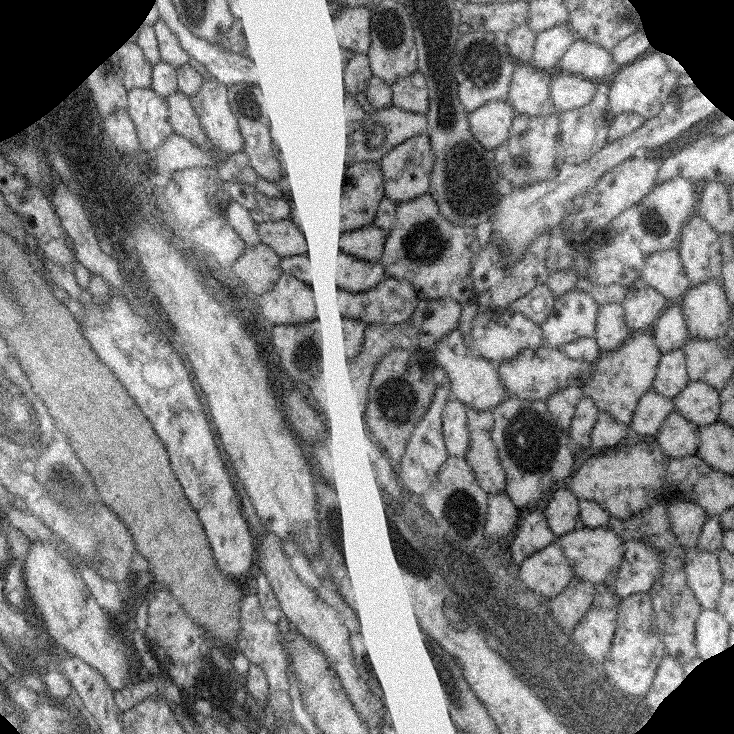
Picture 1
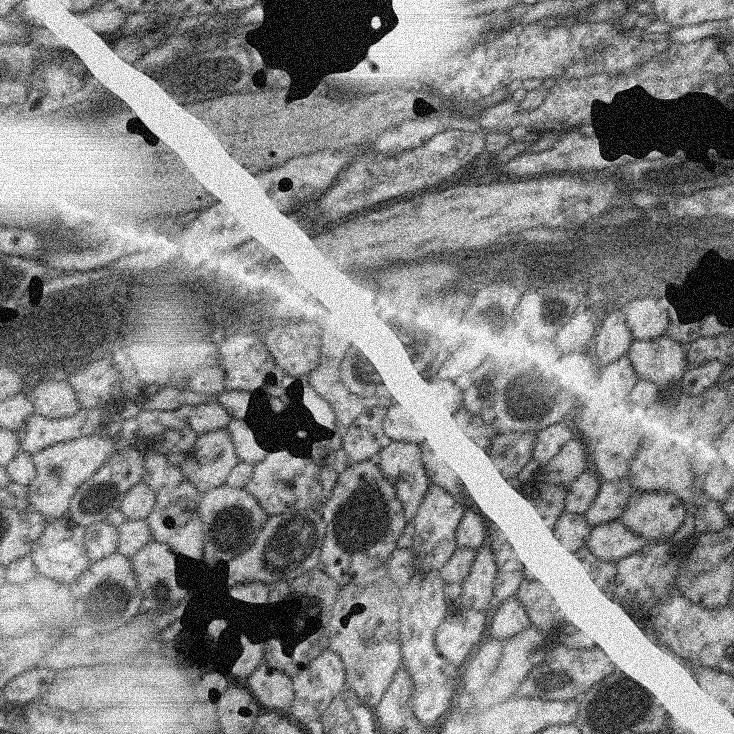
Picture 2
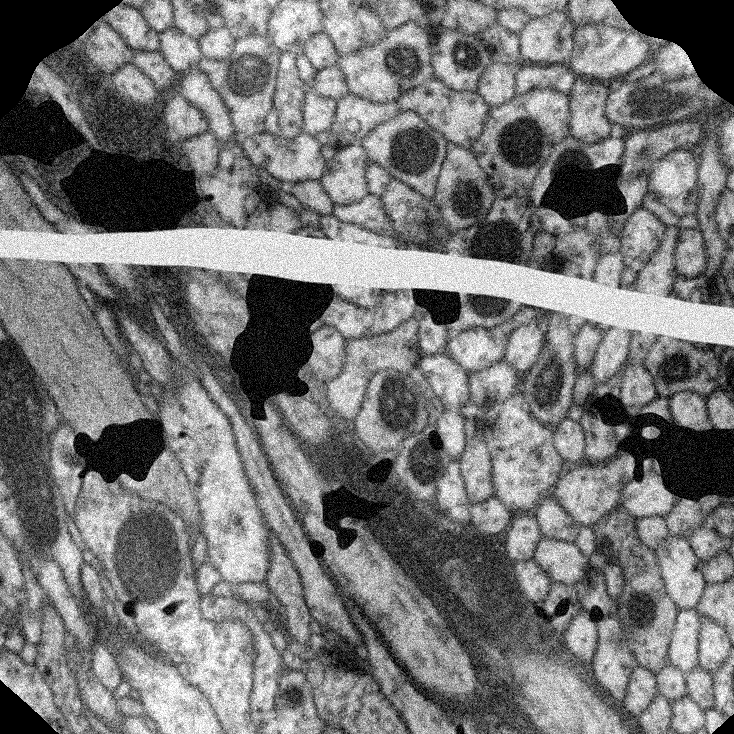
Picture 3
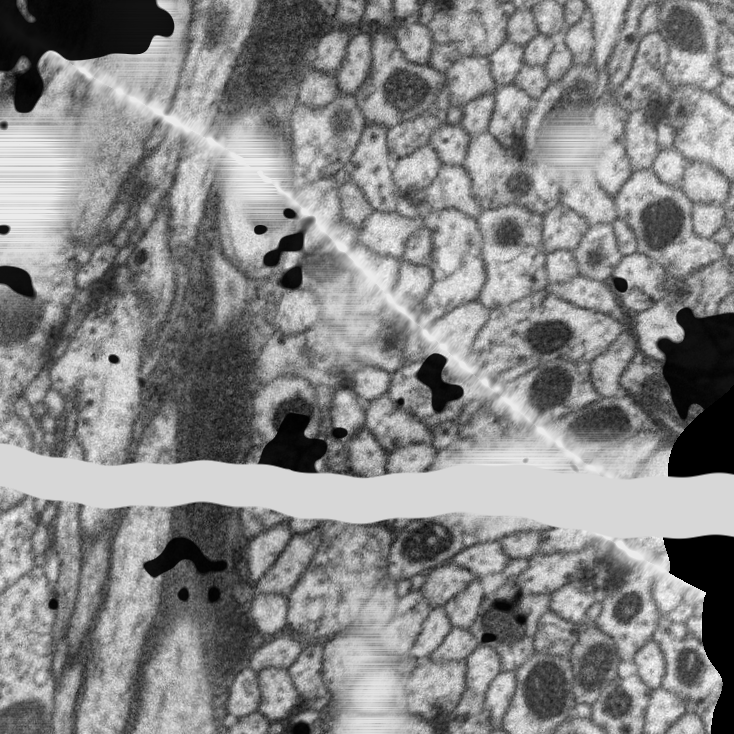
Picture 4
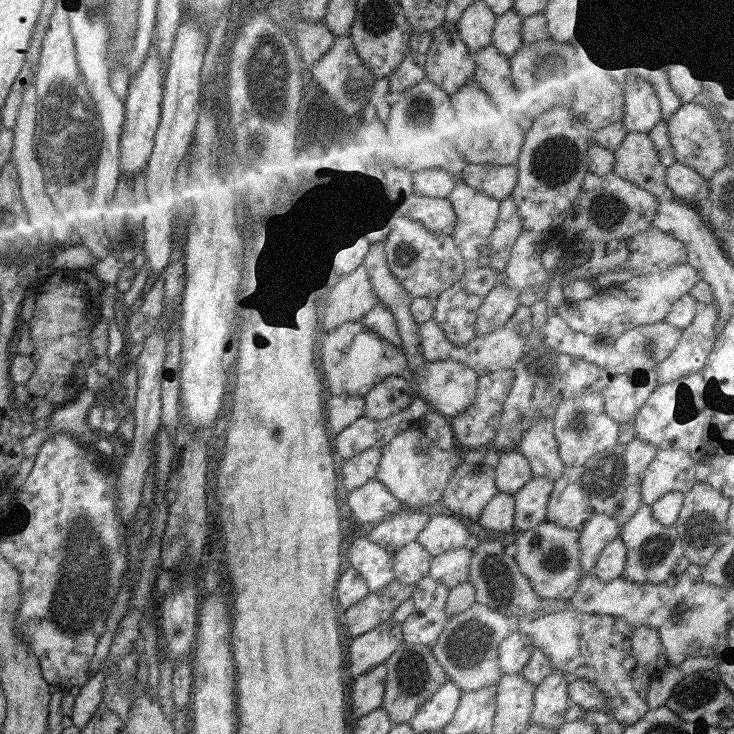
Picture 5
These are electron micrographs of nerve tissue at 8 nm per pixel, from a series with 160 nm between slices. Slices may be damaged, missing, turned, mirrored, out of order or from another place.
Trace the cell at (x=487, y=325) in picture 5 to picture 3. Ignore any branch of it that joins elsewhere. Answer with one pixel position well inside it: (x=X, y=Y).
(x=464, y=194)

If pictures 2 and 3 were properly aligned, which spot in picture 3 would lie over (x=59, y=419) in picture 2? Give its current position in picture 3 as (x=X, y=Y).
(x=212, y=116)

